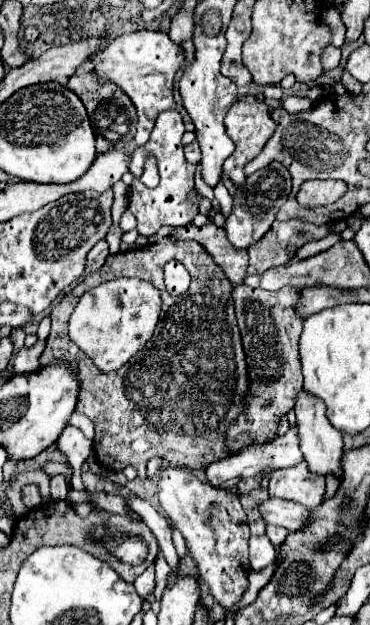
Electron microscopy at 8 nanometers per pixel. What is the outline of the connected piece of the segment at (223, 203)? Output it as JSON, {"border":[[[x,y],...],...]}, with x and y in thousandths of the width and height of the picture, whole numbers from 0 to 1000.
{"border":[[[595,290],[589,299],[578,302],[578,315],[584,315],[589,325],[595,325],[595,338],[600,338],[605,344],[616,344],[616,341],[622,341],[622,331],[627,331],[627,315],[622,315],[622,309],[611,306],[611,299],[605,299],[600,290]]]}

